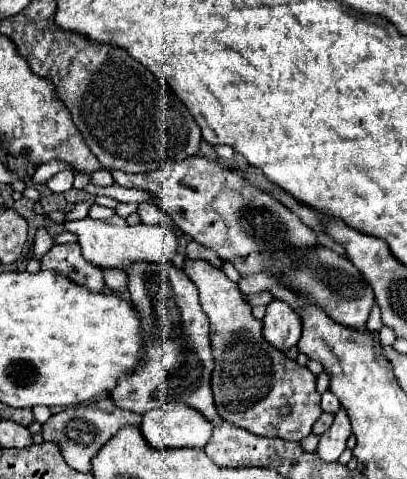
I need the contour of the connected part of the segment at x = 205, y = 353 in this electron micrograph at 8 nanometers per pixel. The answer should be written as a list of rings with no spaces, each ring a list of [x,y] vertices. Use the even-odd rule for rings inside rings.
[[[132,263],[126,277],[132,303],[142,315],[146,353],[140,369],[130,377],[120,379],[118,387],[110,393],[114,403],[128,411],[146,413],[168,401],[182,401],[198,409],[214,423],[214,427],[218,427],[222,419],[210,391],[214,363],[208,341],[208,319],[198,303],[198,289],[184,271],[170,263],[166,263],[166,267],[160,263]]]

